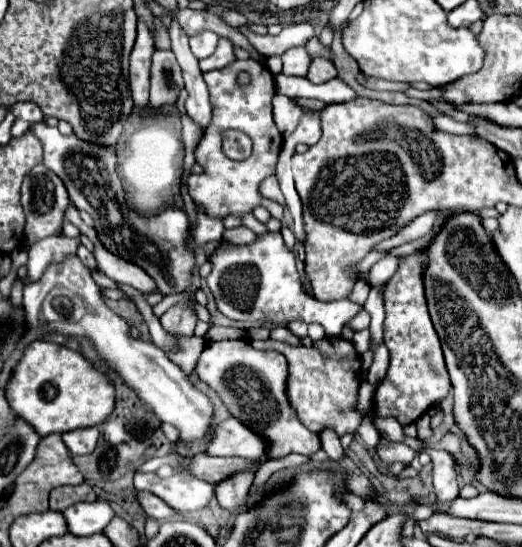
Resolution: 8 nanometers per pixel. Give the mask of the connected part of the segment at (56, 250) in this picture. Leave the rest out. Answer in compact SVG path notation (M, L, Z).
M47 237L39 243L33 243L27 247L29 251L29 263L27 263L27 279L21 280L23 284L37 282L37 279L43 275L45 267L55 259L59 261L61 257L75 253L77 247L81 245L81 239L69 239L69 237Z

